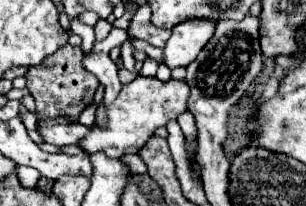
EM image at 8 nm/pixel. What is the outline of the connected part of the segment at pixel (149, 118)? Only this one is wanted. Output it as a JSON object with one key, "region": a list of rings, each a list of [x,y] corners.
{"region":[[[138,75],[132,83],[124,85],[120,95],[112,105],[106,107],[108,113],[108,127],[92,127],[92,133],[86,135],[82,149],[86,153],[104,151],[108,157],[122,157],[124,154],[138,154],[158,127],[166,127],[168,121],[176,119],[180,113],[188,109],[190,87],[186,81],[170,79],[160,81],[156,77],[142,77]]]}

